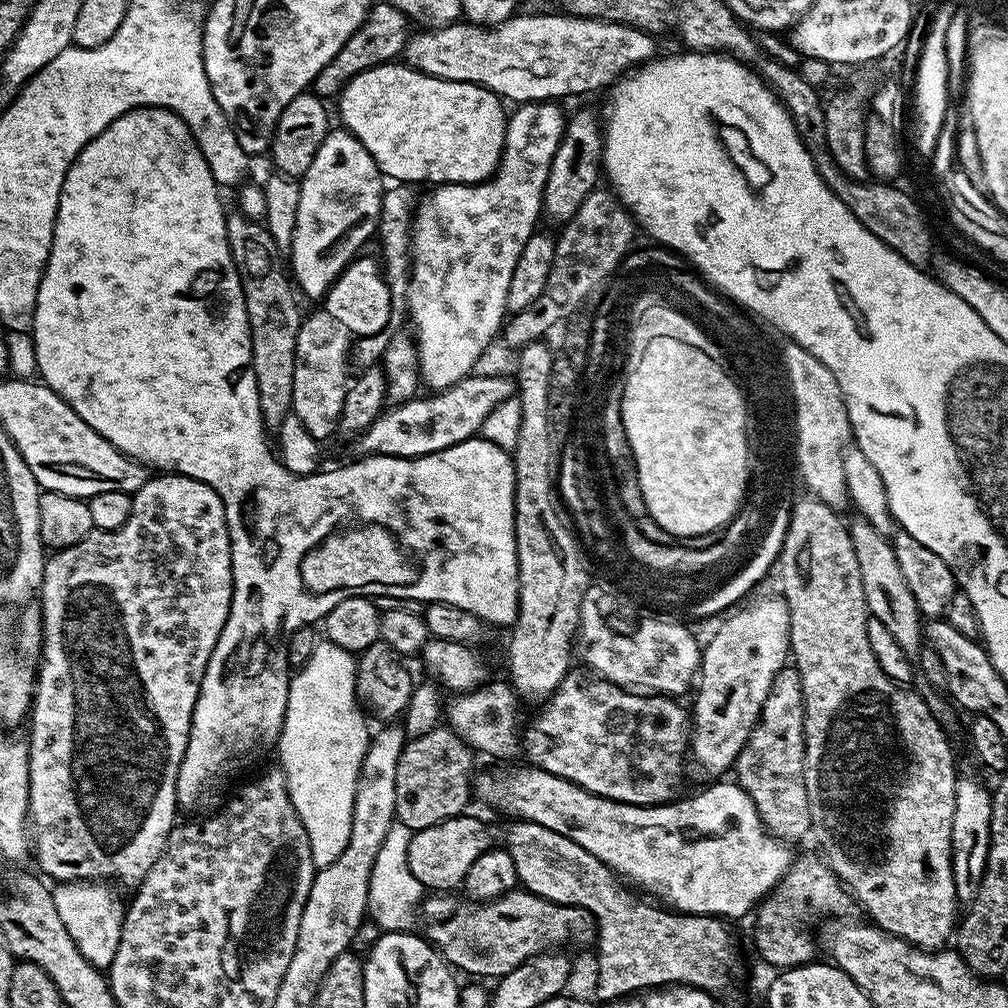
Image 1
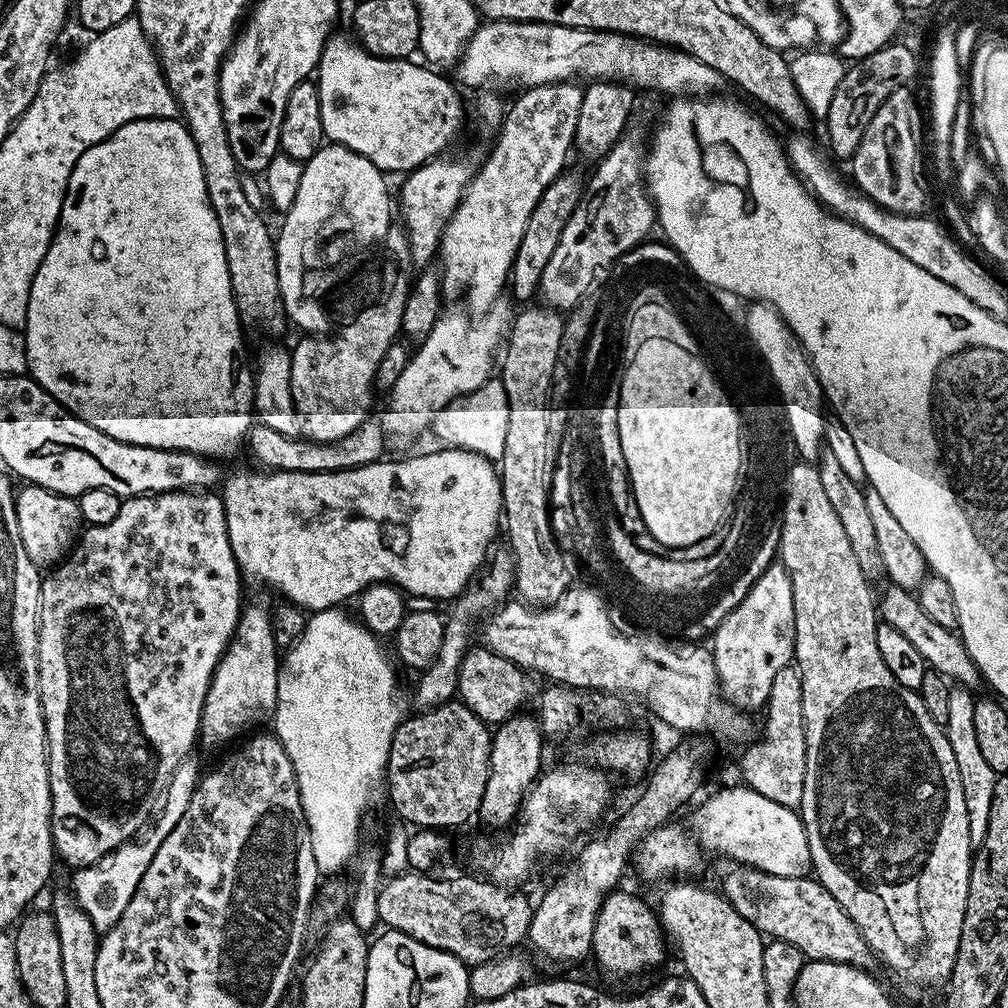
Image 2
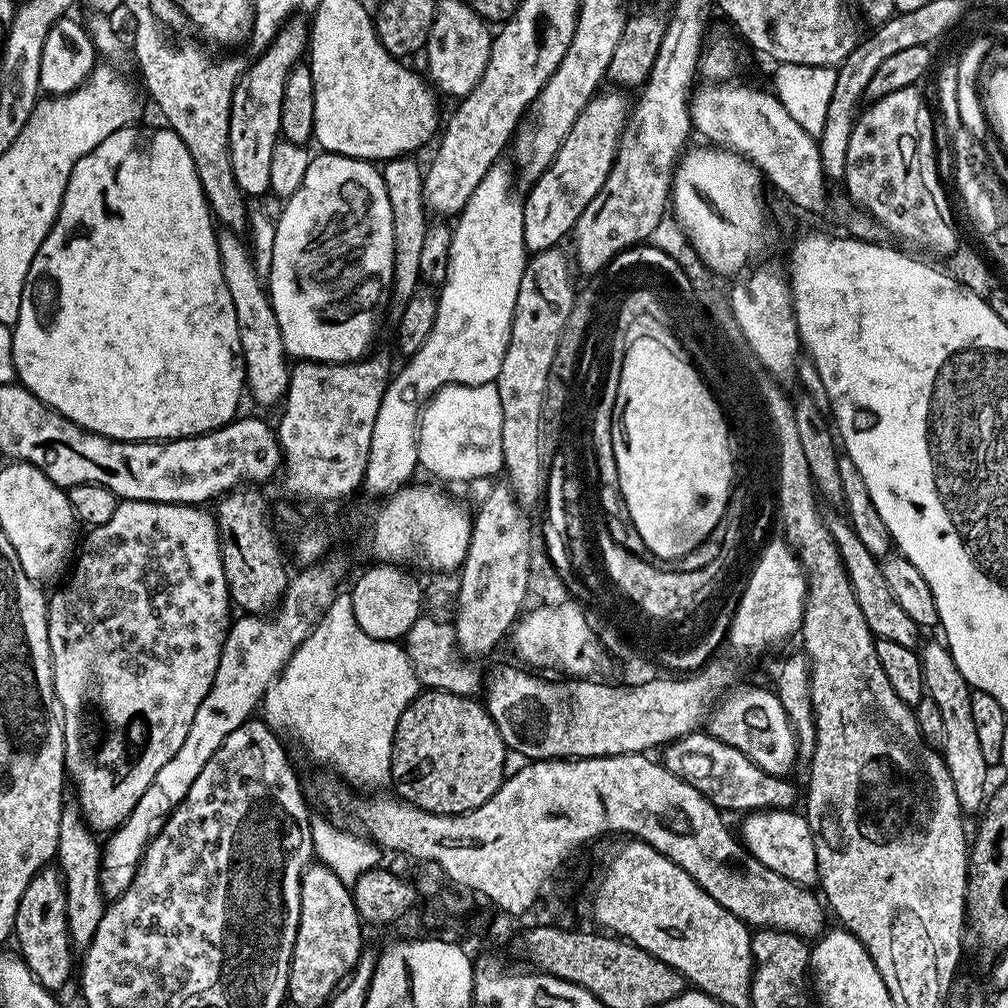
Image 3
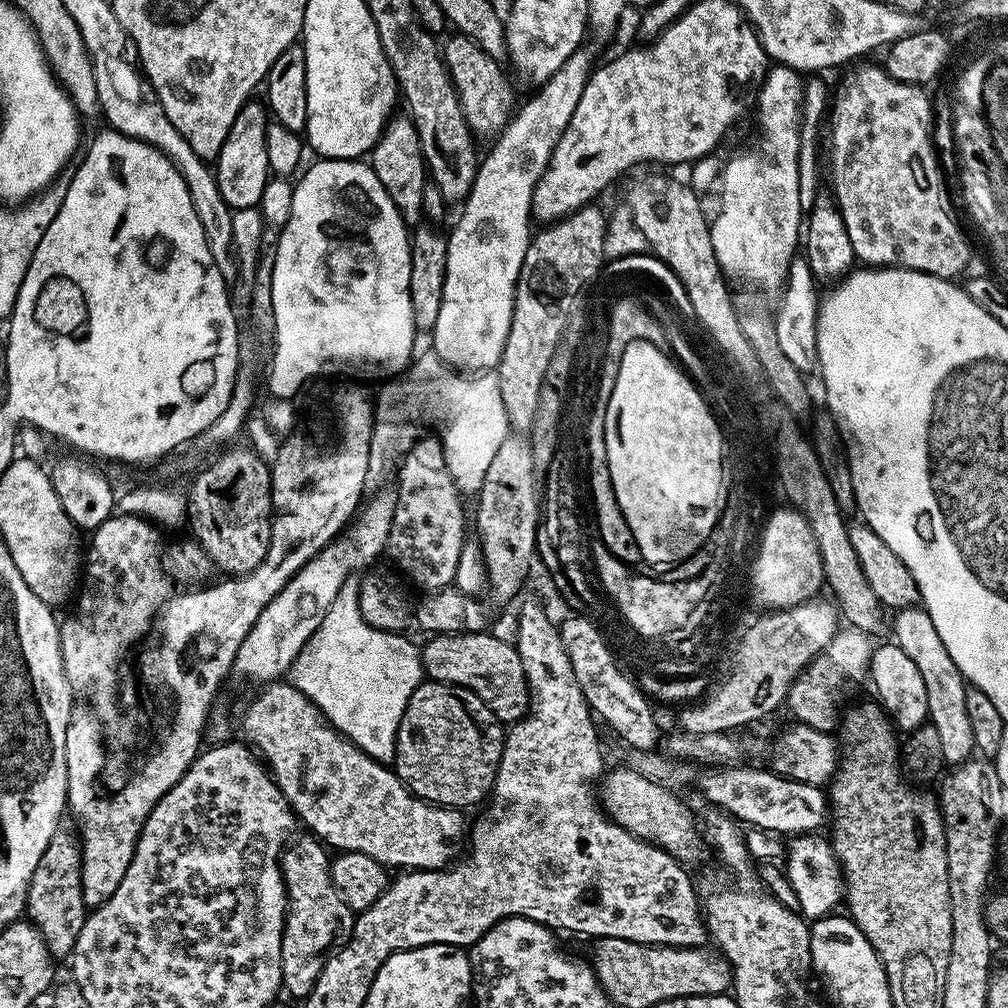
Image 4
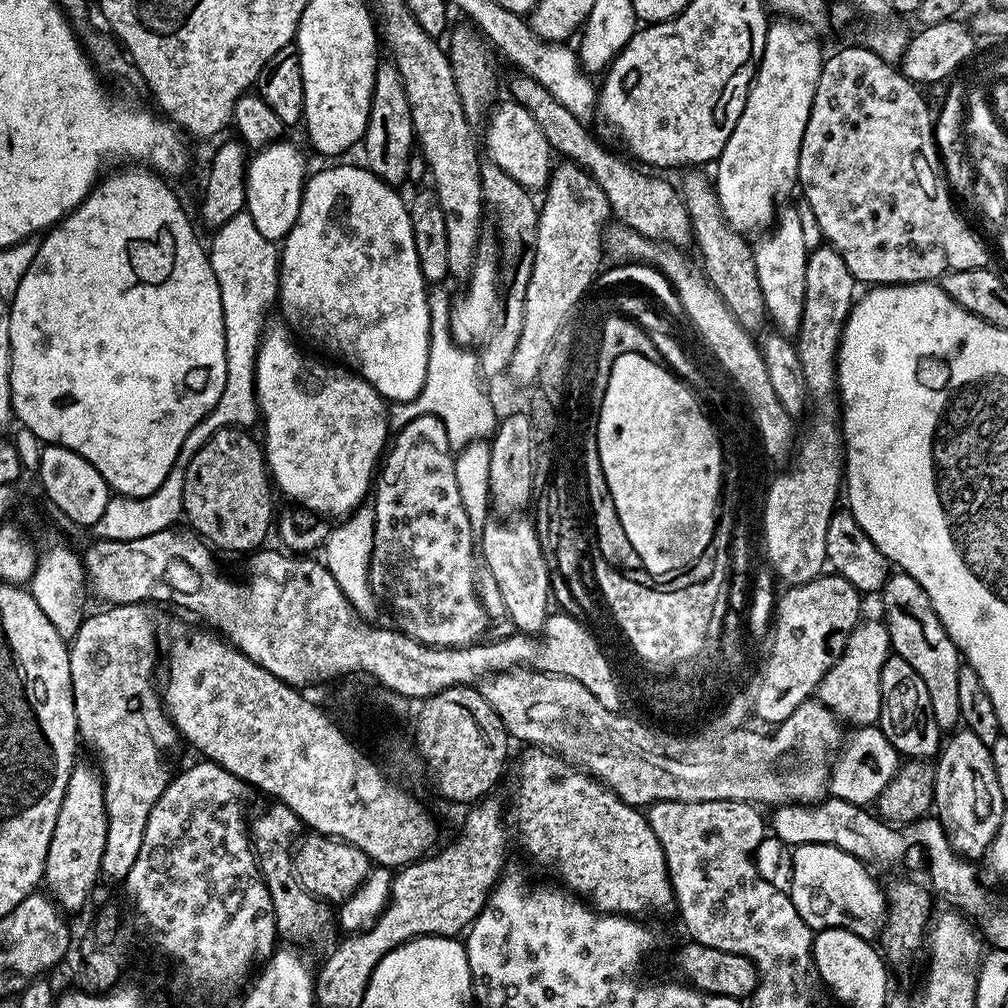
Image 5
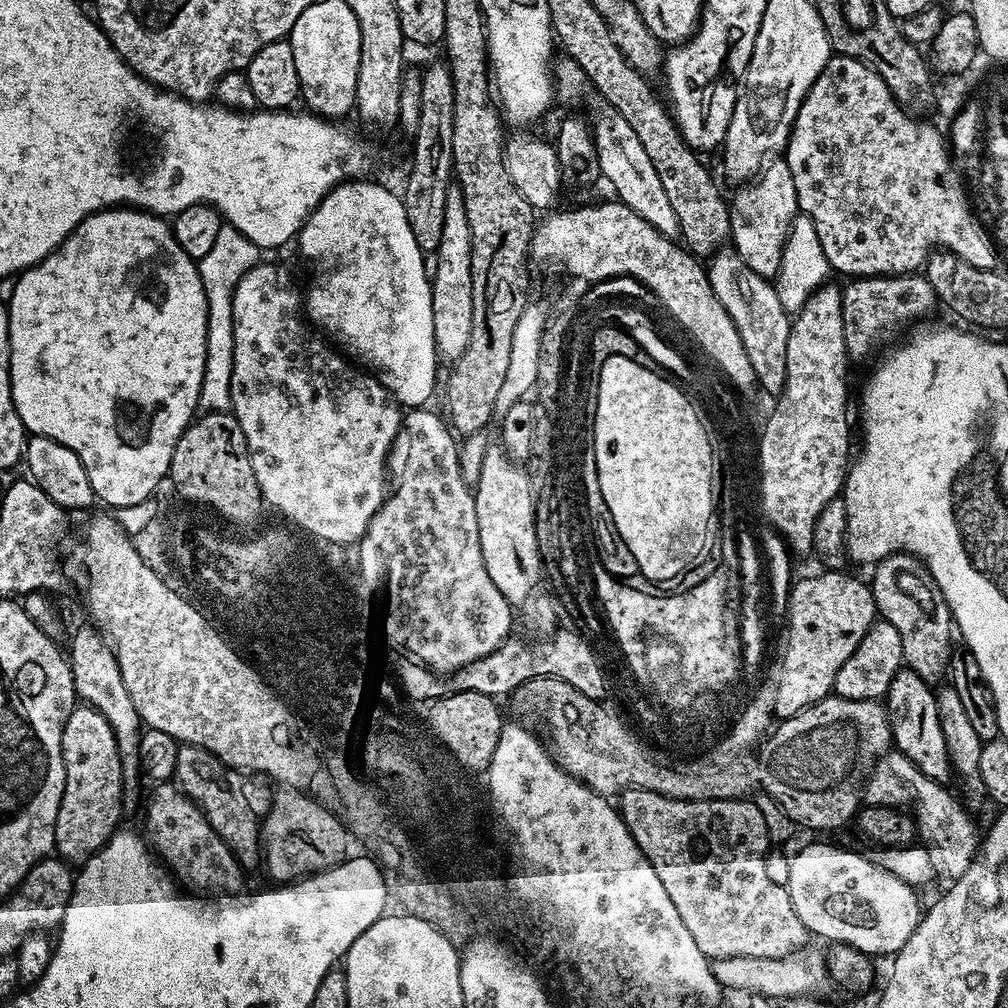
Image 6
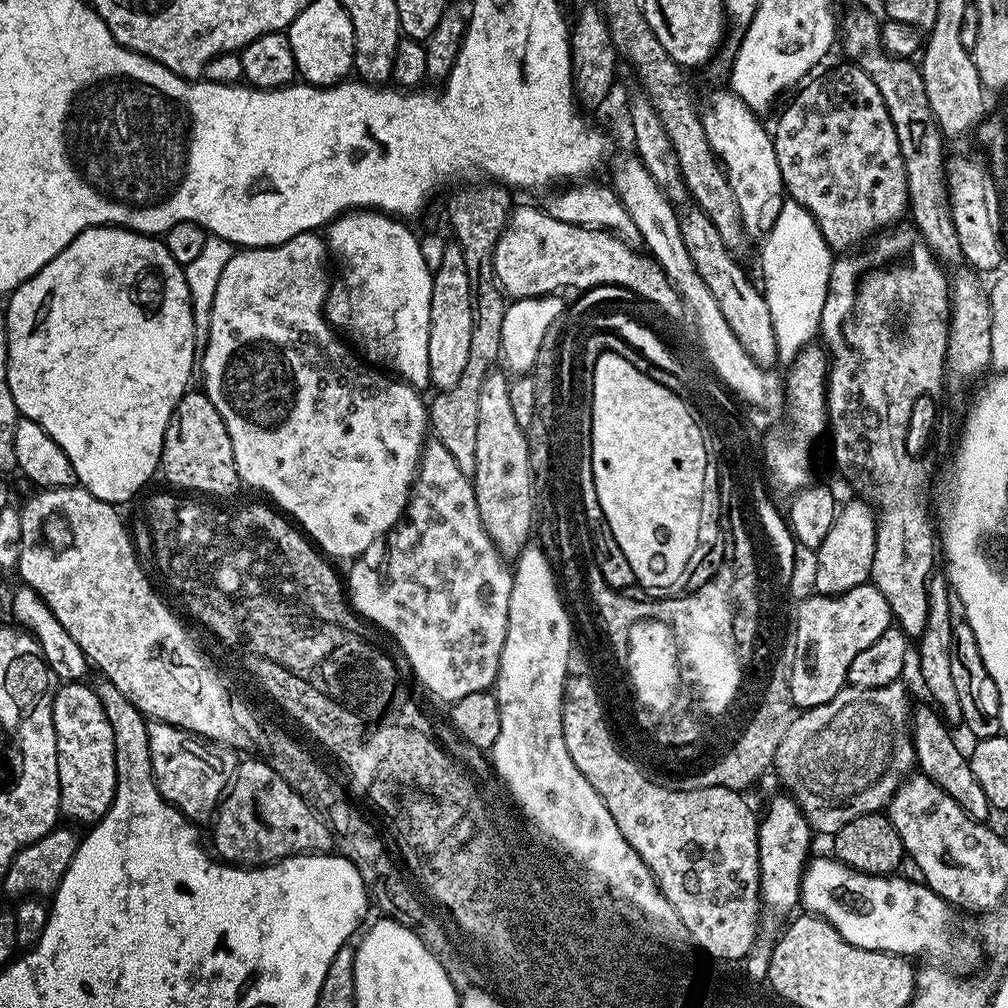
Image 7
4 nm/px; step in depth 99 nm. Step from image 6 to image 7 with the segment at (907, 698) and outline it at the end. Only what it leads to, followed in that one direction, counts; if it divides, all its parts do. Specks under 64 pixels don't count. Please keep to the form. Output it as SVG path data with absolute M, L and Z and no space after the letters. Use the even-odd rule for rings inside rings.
M930 706L929 708L913 707L910 719L919 771L936 783L939 788L946 790L946 794L950 794L950 798L954 798L954 802L958 802L958 806L962 806L962 810L970 814L970 818L981 822L987 821L988 812L993 811L993 806L986 798L986 793L982 791L982 786L978 786L977 780L974 779L974 770L970 770L968 756L960 753L959 746L952 741L952 736L947 732L949 729L941 715Z

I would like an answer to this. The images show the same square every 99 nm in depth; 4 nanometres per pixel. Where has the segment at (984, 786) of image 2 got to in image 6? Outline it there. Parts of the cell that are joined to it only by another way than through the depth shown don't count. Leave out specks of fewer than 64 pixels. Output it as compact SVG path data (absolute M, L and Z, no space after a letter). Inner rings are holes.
M893 552L875 565L870 587L879 619L888 620L902 640L903 663L915 670L929 686L945 679L954 647L952 611L934 582L930 570L919 556L911 552Z

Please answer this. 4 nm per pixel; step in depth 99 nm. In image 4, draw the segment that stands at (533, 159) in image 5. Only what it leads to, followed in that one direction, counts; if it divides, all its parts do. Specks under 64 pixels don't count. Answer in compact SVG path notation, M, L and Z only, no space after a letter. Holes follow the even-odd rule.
M453 34L448 41L443 41L442 55L444 65L452 79L452 85L462 106L462 114L466 118L468 127L477 137L495 137L508 123L514 112L512 104L512 88L504 77L501 61L494 60L479 48L475 41L468 36Z

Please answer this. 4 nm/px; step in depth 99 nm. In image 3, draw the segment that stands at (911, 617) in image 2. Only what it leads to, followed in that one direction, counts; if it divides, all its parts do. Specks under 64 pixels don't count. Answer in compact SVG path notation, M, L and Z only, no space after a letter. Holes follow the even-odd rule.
M843 515L836 516L833 520L829 519L827 526L838 546L842 566L846 570L850 586L858 598L858 606L862 606L862 614L870 626L872 635L881 640L893 640L899 644L911 645L912 639L918 635L916 623L906 614L906 610L902 610L902 606L898 606L898 602L894 602L884 581L878 558L874 554L870 554L870 550L866 550L866 546L862 546L858 534L854 534L852 525Z

